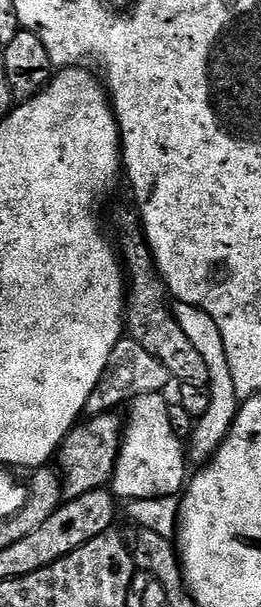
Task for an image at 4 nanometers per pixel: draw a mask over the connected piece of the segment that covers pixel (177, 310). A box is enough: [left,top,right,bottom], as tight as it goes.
[172,302,241,466]

